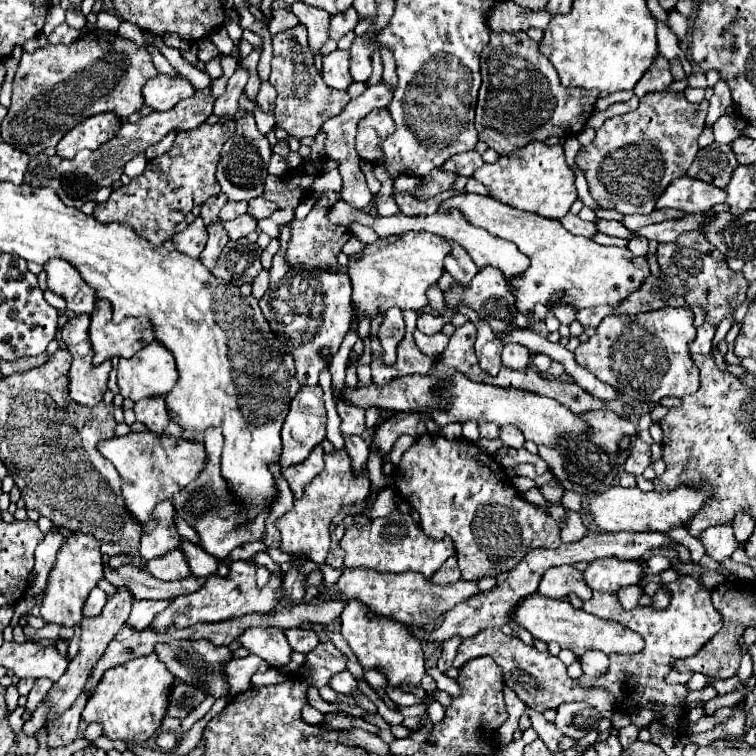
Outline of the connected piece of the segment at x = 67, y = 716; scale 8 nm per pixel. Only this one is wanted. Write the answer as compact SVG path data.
M84 691L68 711L58 715L58 719L54 721L54 727L50 727L48 731L48 749L70 745L78 737L80 713L86 705L86 699L88 699L88 691Z

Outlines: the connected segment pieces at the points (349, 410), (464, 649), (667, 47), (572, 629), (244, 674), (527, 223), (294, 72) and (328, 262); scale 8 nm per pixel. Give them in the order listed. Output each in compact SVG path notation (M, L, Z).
M338 403L338 415L342 419L340 429L344 435L362 435L362 431L366 429L362 407L352 407L350 403Z
M497 628L482 630L472 639L462 639L452 667L462 667L468 659L476 659L482 655L492 657L502 667L504 683L520 697L520 701L524 701L538 713L544 713L546 709L556 709L560 703L568 701L588 701L606 719L612 719L612 715L616 713L616 703L612 703L612 695L608 695L608 691L604 691L602 687L580 687L578 679L568 677L566 665L558 657L552 657L548 651L538 651L536 647L524 645L520 639L505 635Z
M656 20L656 23L660 53L662 53L668 60L679 58L686 75L689 76L692 73L692 66L687 60L685 52L679 47L678 38L668 26L658 20Z
M530 595L528 599L524 599L512 617L520 627L524 627L526 631L530 631L536 639L548 643L548 641L556 641L562 649L570 649L574 651L578 657L582 657L586 651L602 651L606 655L610 653L618 653L618 655L630 655L630 653L638 653L644 649L644 639L640 639L638 633L630 631L628 627L616 623L616 621L608 621L608 619L600 619L596 615L590 615L582 609L574 609L570 605L570 601L566 599L548 599L542 595Z
M248 655L244 659L232 659L226 665L226 679L230 683L230 695L238 695L248 691L250 687L250 677L258 671L266 671L268 663L264 663L264 659L260 659L258 655Z
M464 191L444 201L438 213L446 213L452 207L460 209L464 217L476 227L482 227L492 235L516 243L516 247L530 257L530 267L526 269L526 273L522 277L512 279L512 285L516 289L516 307L520 313L532 311L536 303L546 305L550 295L556 291L566 291L562 301L572 303L578 309L596 305L616 305L642 285L642 277L650 275L646 257L632 257L632 253L626 247L604 247L594 243L592 239L576 237L568 233L556 219L514 209L496 201L494 197L482 197Z
M296 25L294 29L274 35L272 43L274 43L274 57L272 57L270 83L278 91L276 109L274 109L276 127L288 131L288 135L292 135L296 139L302 139L306 135L316 135L320 131L324 119L338 115L348 105L350 95L324 85L324 81L314 65L314 55L308 47L308 37L306 37L304 25Z
M326 191L322 195L322 199L314 205L314 209L308 213L306 219L292 219L288 223L290 227L290 241L288 247L284 251L284 259L288 259L288 267L294 265L304 265L304 267L314 267L320 271L338 271L338 253L342 251L342 245L352 237L350 229L344 225L336 225L328 221L328 207L332 207L332 203L336 203L336 193Z

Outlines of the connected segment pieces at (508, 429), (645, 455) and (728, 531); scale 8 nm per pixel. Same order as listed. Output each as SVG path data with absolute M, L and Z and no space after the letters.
M504 425L504 427L500 427L500 439L502 439L502 443L504 443L506 447L514 447L514 449L518 449L518 447L524 445L524 437L522 437L520 431L518 431L516 427L512 427L512 425Z
M636 439L632 451L630 451L630 457L626 459L624 463L624 469L632 475L642 475L644 469L650 465L652 461L652 451L650 451L650 445L646 445L642 439Z
M716 525L716 527L708 527L700 537L698 537L706 549L706 555L712 557L714 561L724 561L726 557L730 557L740 545L734 539L732 533L732 525Z

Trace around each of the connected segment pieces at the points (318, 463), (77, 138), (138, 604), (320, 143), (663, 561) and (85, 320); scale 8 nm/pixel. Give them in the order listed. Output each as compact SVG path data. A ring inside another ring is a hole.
M318 445L318 447L310 453L310 457L308 457L306 461L302 461L300 465L282 469L282 475L284 475L284 479L288 481L294 499L300 499L302 493L304 493L304 487L324 469L324 459L322 459L322 457L324 457L324 451L322 451L322 447Z
M100 113L92 119L84 119L84 123L76 125L64 139L58 143L56 155L62 159L72 159L80 149L98 149L102 143L112 139L120 129L120 119L114 113Z
M136 599L134 605L132 605L130 619L128 619L126 625L130 625L130 627L136 629L136 631L146 629L146 627L152 623L154 615L158 615L160 611L164 611L170 601L172 601L172 599L166 599L166 601L138 601L138 599Z
M320 131L310 145L312 153L296 169L286 169L284 175L268 175L264 187L264 199L274 201L278 209L296 209L304 199L312 195L312 183L324 173L328 155L324 155L324 133Z
M652 555L648 561L646 561L646 571L644 571L644 577L650 577L650 575L658 575L662 573L664 569L668 569L668 557L662 557L662 555Z
M90 315L68 317L68 323L60 331L60 339L64 341L66 349L72 353L72 369L68 373L68 377L70 377L70 397L80 405L94 407L102 401L102 395L108 389L106 381L108 381L108 373L110 373L112 365L110 365L110 361L104 361L100 365L92 363L92 343L90 343L90 337L88 337L88 325L90 325Z

